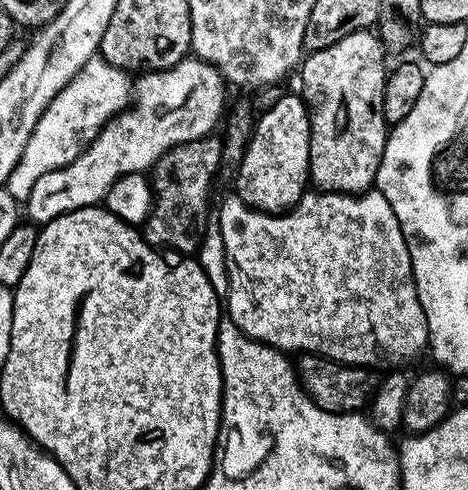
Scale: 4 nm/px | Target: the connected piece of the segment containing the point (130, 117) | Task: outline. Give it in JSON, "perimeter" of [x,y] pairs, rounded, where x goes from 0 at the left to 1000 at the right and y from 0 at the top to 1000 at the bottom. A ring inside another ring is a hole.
{"perimeter":[[[419,116],[385,120],[372,137],[355,145],[314,145],[295,151],[276,216],[190,290],[190,298],[173,316],[160,320],[160,329],[109,353],[92,353],[92,361],[75,369],[58,408],[64,439],[60,445],[73,457],[94,459],[118,443],[143,437],[145,431],[214,416],[241,371],[254,361],[316,351],[335,324],[348,320],[348,312],[357,312],[370,300],[453,278],[462,269],[455,265],[462,259],[466,265],[476,243],[472,224],[481,218],[481,184],[485,171],[479,157],[447,129]]]}

